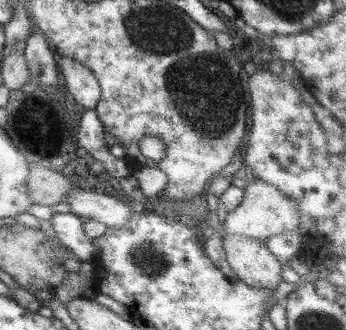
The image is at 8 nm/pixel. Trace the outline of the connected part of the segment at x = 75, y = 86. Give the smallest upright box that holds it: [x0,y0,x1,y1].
[55,56,101,109]

